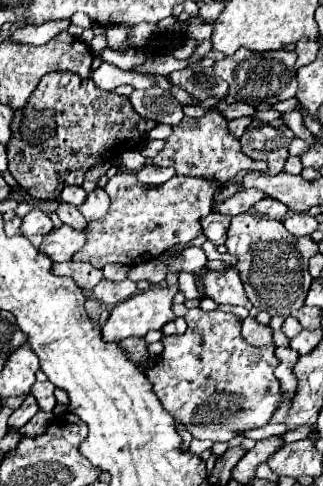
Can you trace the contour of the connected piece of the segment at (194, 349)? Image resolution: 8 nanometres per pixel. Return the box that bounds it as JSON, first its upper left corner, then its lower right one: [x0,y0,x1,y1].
[146,308,282,442]

